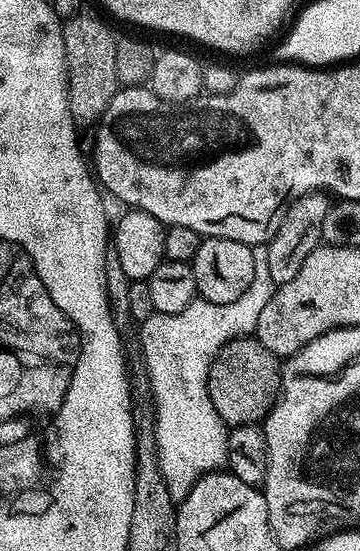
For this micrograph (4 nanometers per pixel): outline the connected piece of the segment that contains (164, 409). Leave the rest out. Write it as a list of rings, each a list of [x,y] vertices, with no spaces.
[[[252,246],[255,259],[255,279],[251,287],[235,299],[235,303],[216,305],[204,299],[194,299],[178,313],[153,313],[151,319],[140,322],[141,353],[149,372],[148,388],[157,407],[157,446],[159,467],[167,479],[171,499],[179,503],[205,473],[220,470],[227,459],[227,439],[230,426],[215,411],[207,391],[207,379],[215,355],[228,341],[256,334],[259,314],[273,298],[275,288],[267,267],[267,248]]]

